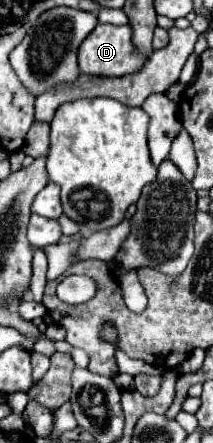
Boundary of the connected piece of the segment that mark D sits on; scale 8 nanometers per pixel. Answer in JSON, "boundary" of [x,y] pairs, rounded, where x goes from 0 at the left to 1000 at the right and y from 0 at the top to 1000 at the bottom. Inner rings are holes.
{"boundary":[[[460,52],[441,61],[441,70],[404,84],[404,93],[385,93],[376,111],[366,111],[366,147],[385,165],[413,169],[469,169],[469,174],[563,174],[563,169],[601,169],[629,165],[667,151],[667,142],[685,138],[676,124],[638,124],[620,93],[610,93],[620,65],[610,56],[479,56]]]}

